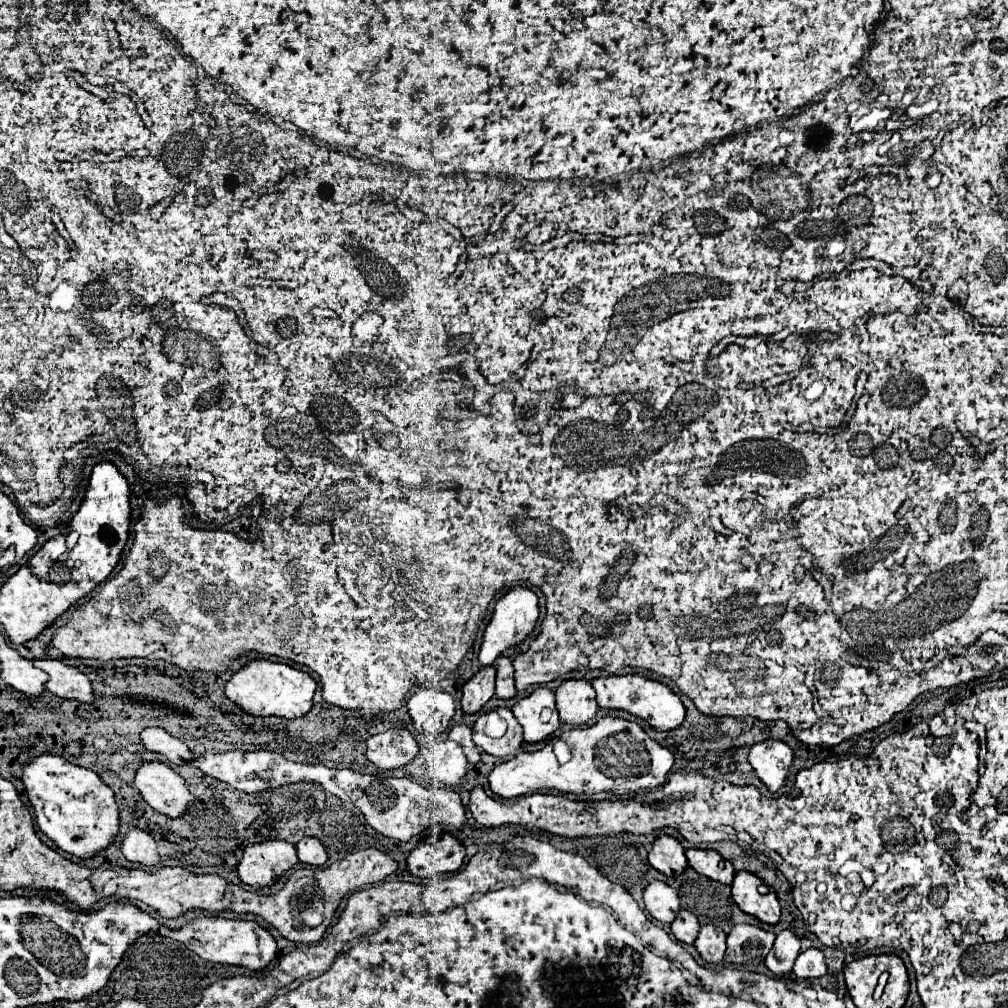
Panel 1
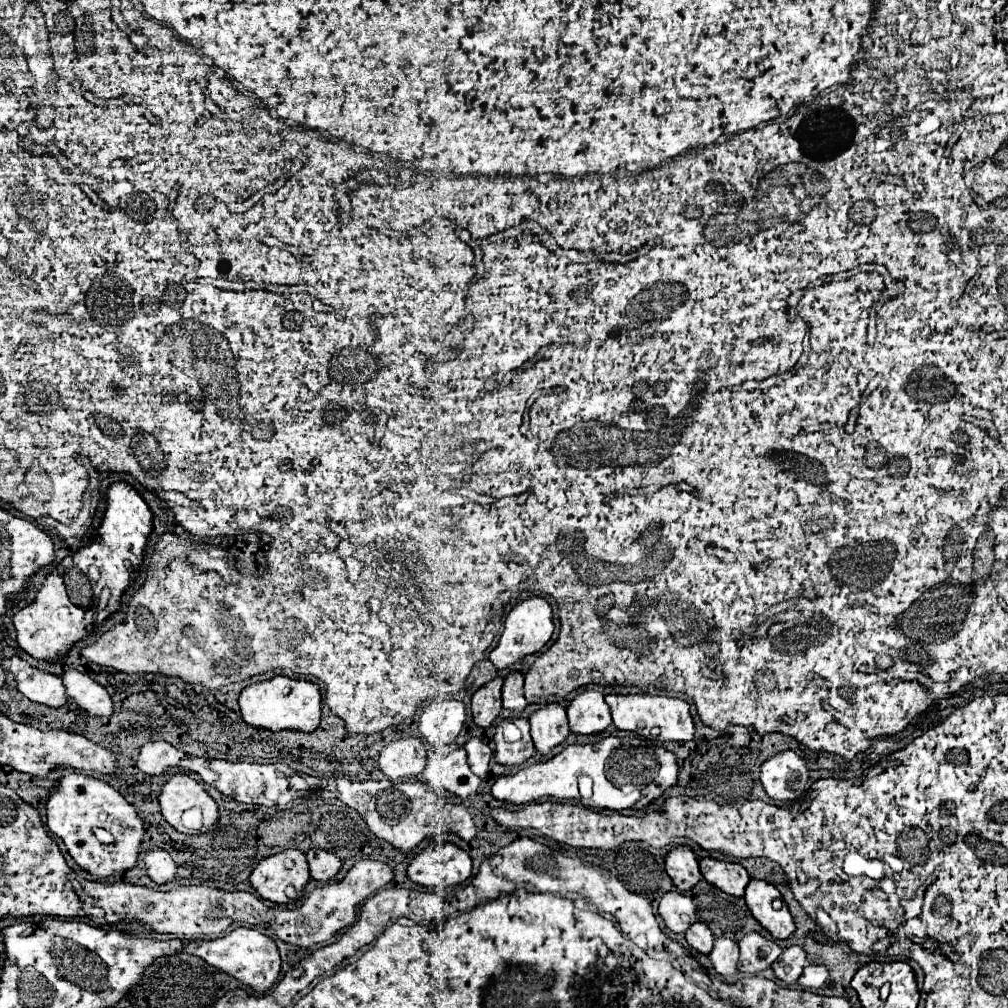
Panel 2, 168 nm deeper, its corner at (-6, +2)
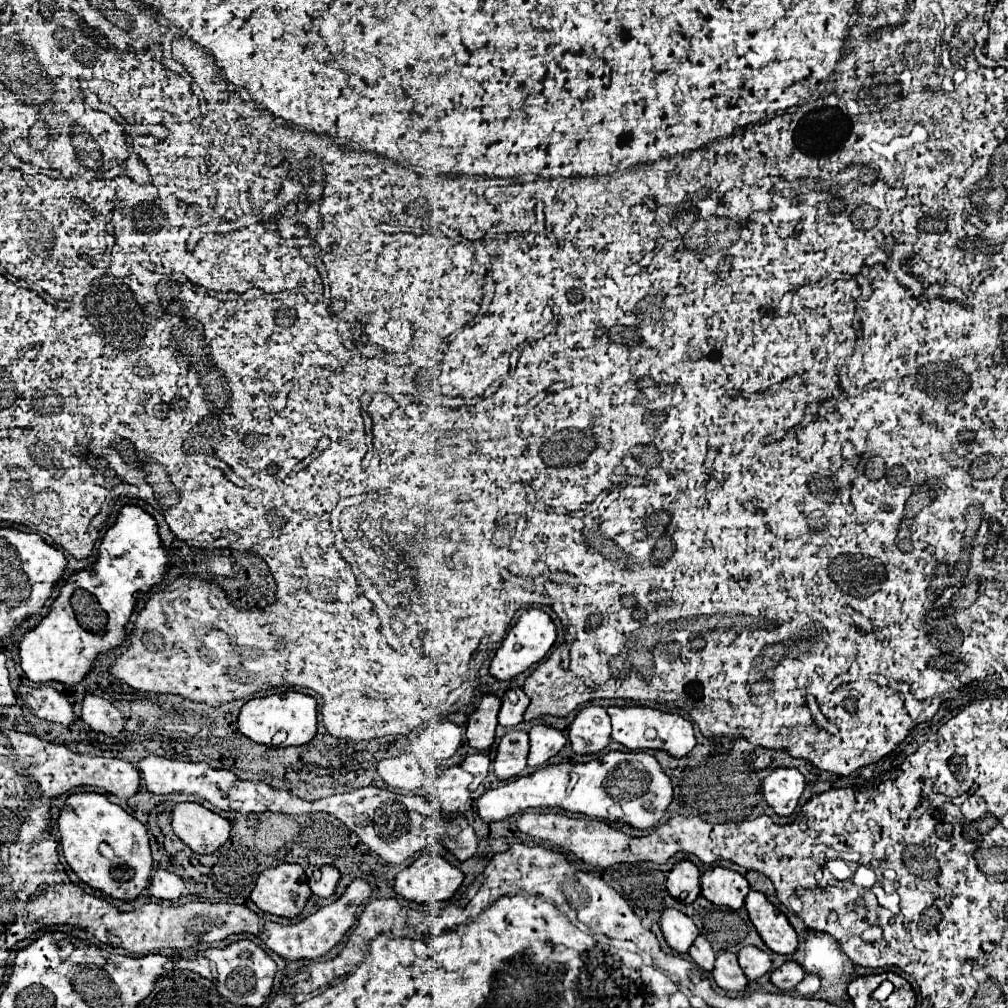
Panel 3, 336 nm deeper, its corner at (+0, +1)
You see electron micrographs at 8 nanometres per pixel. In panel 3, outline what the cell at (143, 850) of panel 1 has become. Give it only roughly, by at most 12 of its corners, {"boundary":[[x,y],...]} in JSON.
{"boundary":[[155,868],[149,894],[157,900],[179,900],[185,884]]}

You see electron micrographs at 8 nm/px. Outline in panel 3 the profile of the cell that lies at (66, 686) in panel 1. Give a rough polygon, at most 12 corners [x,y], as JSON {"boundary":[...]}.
{"boundary":[[95,694],[85,696],[81,718],[91,730],[117,738],[123,714]]}

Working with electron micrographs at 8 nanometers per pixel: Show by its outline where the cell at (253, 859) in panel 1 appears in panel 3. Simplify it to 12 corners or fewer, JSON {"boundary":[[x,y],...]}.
{"boundary":[[299,864],[259,874],[251,900],[295,918],[311,888]]}

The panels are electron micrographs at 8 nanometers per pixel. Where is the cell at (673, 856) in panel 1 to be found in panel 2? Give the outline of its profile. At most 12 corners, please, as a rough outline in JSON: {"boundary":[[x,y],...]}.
{"boundary":[[685,845],[665,855],[665,871],[681,891],[701,879],[697,857]]}

